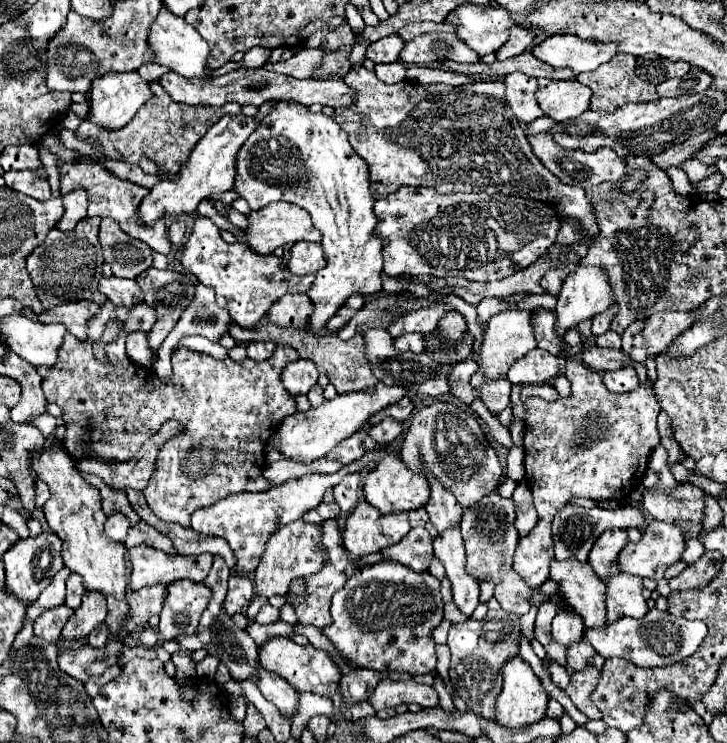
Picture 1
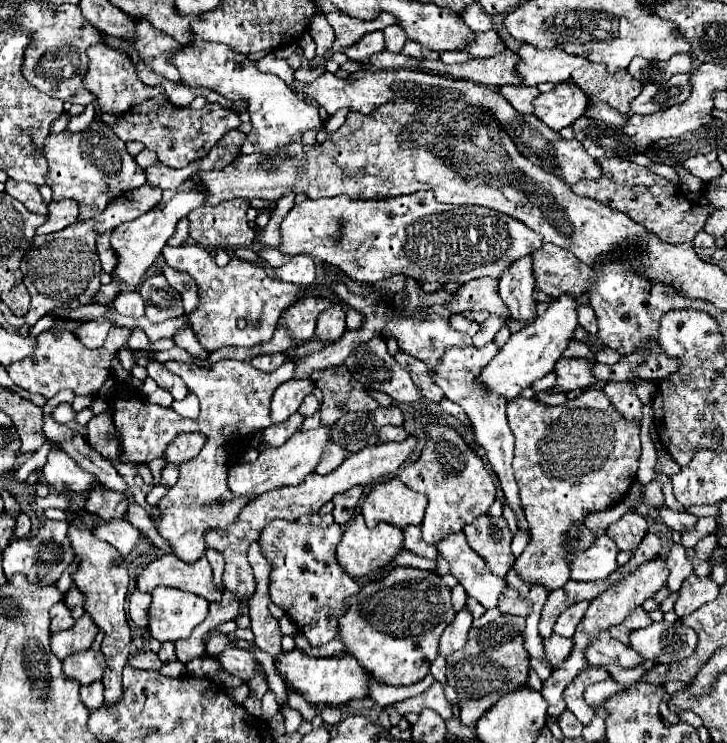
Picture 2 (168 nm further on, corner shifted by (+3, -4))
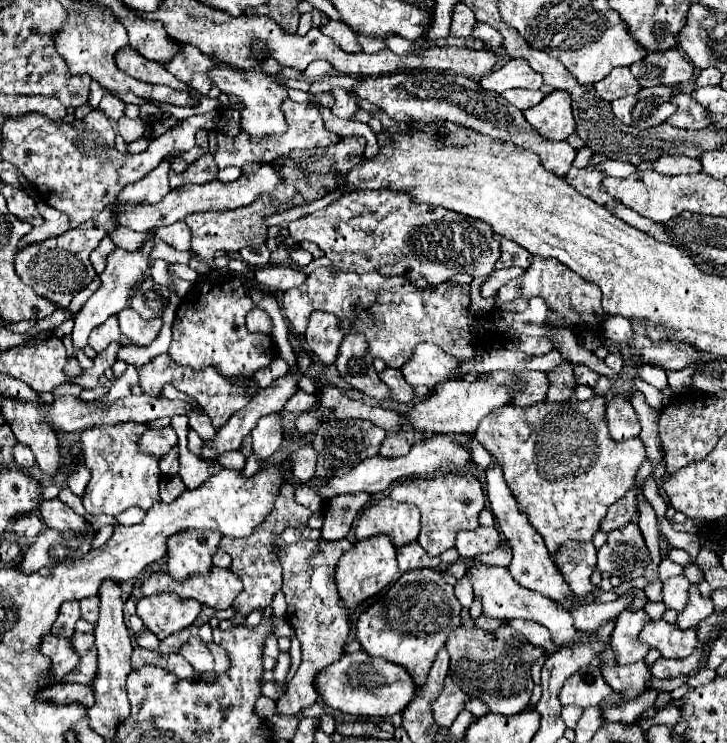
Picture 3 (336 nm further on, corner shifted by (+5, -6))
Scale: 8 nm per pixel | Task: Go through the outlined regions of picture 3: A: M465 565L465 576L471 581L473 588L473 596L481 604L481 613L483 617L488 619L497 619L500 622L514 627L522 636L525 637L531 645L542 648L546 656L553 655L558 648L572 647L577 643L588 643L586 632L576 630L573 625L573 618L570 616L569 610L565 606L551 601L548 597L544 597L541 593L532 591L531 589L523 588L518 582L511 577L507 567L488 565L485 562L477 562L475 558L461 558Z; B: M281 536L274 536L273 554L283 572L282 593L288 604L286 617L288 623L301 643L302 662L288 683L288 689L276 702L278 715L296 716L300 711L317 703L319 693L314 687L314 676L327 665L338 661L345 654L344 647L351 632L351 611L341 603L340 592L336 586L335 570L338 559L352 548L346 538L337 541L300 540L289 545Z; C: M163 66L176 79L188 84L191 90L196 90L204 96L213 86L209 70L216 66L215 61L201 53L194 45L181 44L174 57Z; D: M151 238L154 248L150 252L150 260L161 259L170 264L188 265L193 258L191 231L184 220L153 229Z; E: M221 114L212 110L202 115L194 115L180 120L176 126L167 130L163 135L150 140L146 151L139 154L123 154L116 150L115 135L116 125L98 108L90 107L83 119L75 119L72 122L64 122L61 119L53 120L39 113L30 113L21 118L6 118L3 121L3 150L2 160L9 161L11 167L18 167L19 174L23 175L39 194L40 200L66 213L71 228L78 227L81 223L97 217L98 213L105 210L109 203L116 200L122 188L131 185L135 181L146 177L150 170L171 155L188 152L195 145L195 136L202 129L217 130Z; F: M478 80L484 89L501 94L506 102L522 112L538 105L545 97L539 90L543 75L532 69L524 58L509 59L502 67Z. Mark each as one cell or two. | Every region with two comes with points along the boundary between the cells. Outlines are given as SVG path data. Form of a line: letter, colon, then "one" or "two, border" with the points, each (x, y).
A: two, border (507, 622), (511, 618), (518, 617), (543, 624), (549, 630), (550, 638), (559, 647)
B: one
C: one
D: two, border (152, 235), (157, 235), (177, 250), (190, 251)
E: one
F: two, border (538, 90), (514, 87), (500, 93)

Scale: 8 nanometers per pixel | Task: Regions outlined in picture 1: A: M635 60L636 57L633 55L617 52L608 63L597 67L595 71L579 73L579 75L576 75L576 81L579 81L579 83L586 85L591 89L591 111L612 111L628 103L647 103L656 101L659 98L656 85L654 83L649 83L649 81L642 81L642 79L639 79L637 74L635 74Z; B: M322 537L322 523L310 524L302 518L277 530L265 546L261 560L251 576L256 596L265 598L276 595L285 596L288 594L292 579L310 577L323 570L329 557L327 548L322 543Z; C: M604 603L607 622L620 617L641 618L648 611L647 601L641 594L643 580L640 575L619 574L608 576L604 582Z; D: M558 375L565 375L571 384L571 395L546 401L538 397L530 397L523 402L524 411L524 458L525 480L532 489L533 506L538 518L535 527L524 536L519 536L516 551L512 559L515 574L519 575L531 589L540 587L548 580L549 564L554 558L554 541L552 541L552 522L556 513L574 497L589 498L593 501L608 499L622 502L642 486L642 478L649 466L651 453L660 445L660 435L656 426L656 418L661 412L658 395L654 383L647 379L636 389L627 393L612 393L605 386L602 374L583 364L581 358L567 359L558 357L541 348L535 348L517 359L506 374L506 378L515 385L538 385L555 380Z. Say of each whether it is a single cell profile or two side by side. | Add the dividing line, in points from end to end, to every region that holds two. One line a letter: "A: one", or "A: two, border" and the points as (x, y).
A: one
B: one
C: one
D: one

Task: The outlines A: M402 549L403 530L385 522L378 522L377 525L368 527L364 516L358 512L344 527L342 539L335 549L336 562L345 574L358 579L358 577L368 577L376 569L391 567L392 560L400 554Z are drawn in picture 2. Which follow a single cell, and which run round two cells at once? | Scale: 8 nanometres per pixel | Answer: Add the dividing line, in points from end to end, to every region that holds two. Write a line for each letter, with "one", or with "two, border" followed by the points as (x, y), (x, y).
A: one

